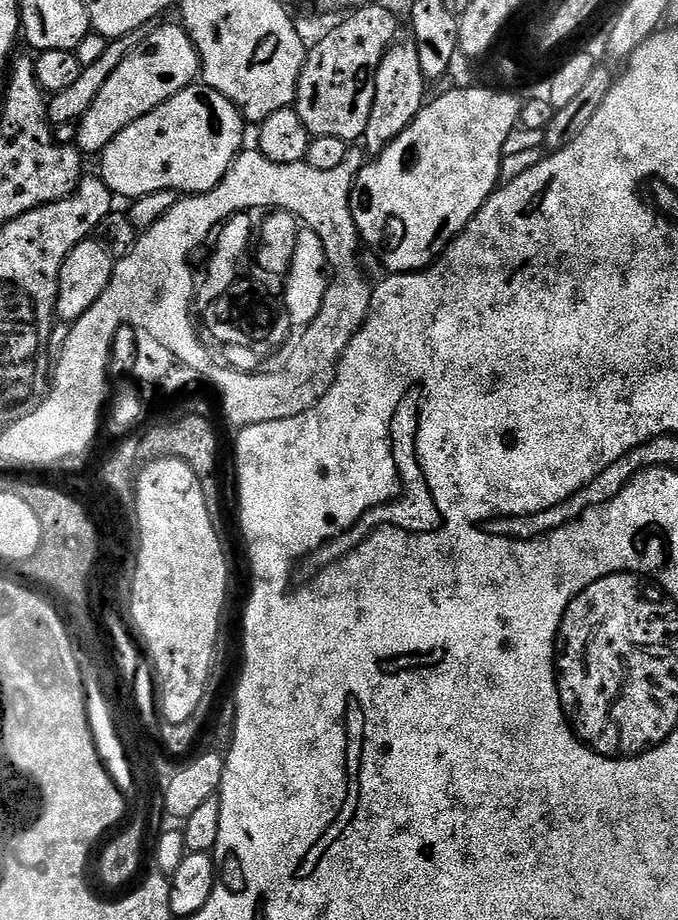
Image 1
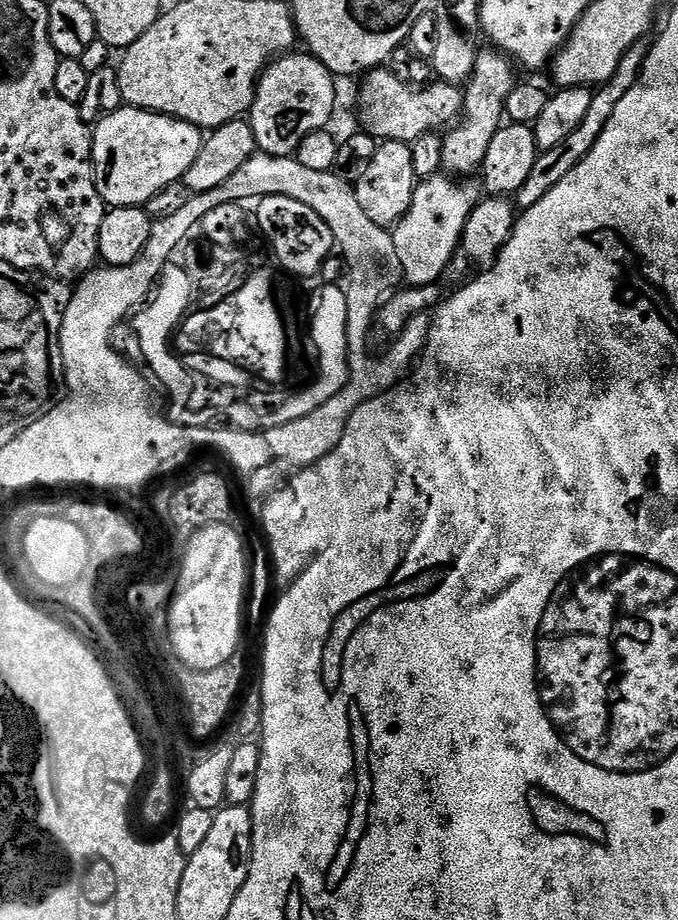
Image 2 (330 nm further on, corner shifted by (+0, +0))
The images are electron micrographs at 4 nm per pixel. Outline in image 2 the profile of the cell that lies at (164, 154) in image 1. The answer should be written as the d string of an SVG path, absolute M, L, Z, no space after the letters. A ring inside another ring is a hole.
M121 106L105 115L92 134L92 172L96 175L98 194L112 208L144 206L164 187L183 181L186 170L198 158L201 143L201 129L184 120Z

